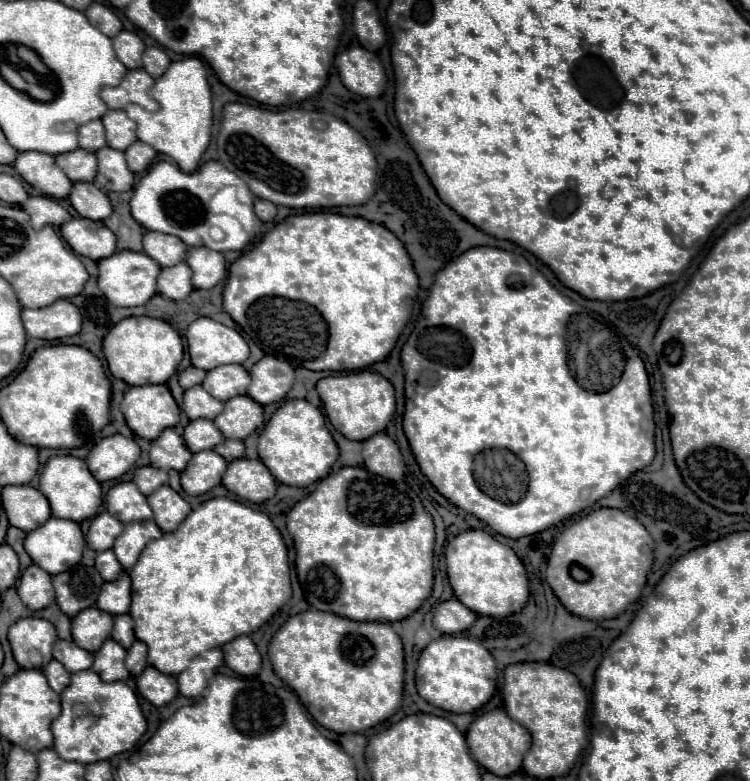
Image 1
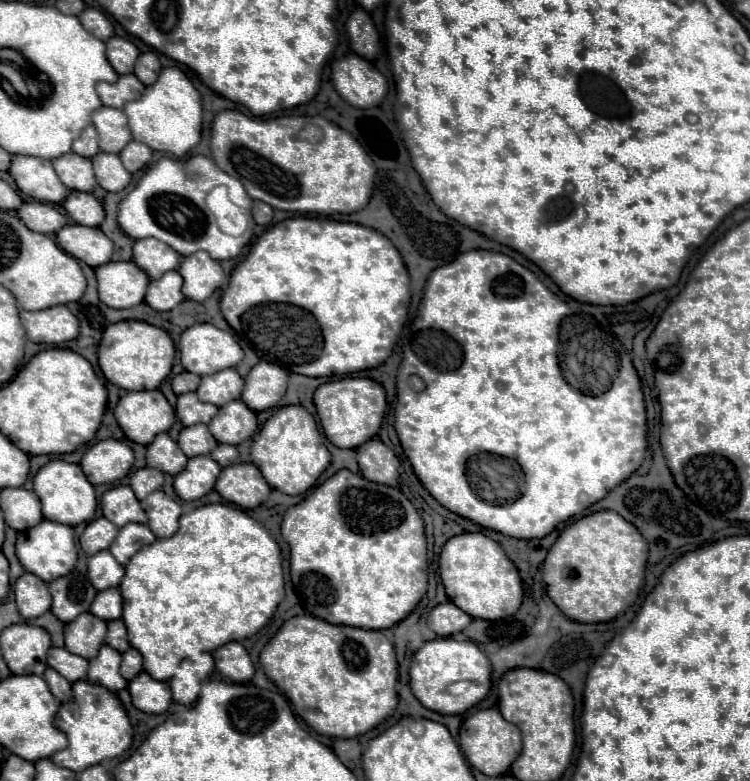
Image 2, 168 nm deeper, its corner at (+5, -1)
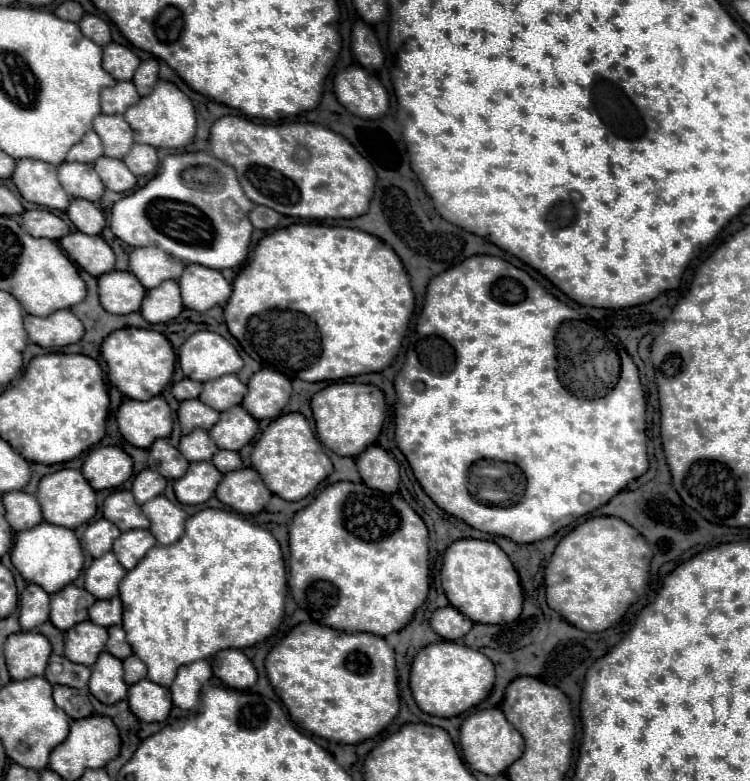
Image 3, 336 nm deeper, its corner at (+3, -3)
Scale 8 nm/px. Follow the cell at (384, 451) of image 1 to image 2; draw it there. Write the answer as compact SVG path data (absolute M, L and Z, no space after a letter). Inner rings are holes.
M370 439L356 449L356 459L362 475L368 481L396 487L398 485L398 459L390 447L380 439Z

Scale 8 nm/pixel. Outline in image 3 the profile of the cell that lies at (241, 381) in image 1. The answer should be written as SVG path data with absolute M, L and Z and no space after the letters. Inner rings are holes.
M222 375L220 379L204 383L204 389L198 399L216 411L226 411L228 407L240 405L244 395L246 385L236 375Z

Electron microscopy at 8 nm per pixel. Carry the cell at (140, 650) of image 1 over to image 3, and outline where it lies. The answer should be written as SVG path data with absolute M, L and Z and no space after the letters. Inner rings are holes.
M130 655L122 663L124 663L124 681L128 685L146 677L146 667L144 667L144 663L140 663L140 659L136 659L136 655Z

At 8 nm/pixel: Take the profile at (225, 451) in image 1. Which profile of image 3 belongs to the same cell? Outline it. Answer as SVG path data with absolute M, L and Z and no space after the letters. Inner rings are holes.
M218 451L212 457L212 463L216 465L216 469L220 473L228 473L228 471L242 469L242 459L240 459L240 455L236 451Z

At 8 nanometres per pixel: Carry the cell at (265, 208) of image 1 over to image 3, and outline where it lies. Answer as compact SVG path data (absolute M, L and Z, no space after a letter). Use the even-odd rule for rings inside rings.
M256 205L256 207L250 211L248 217L250 217L254 229L264 229L264 231L276 227L278 221L280 221L280 213L272 211L270 207L264 207L264 205Z

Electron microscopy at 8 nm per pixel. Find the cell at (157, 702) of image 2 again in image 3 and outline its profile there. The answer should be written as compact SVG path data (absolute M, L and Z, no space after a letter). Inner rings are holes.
M148 679L128 687L128 703L132 713L146 723L164 721L172 709L172 697L168 687L160 687Z

